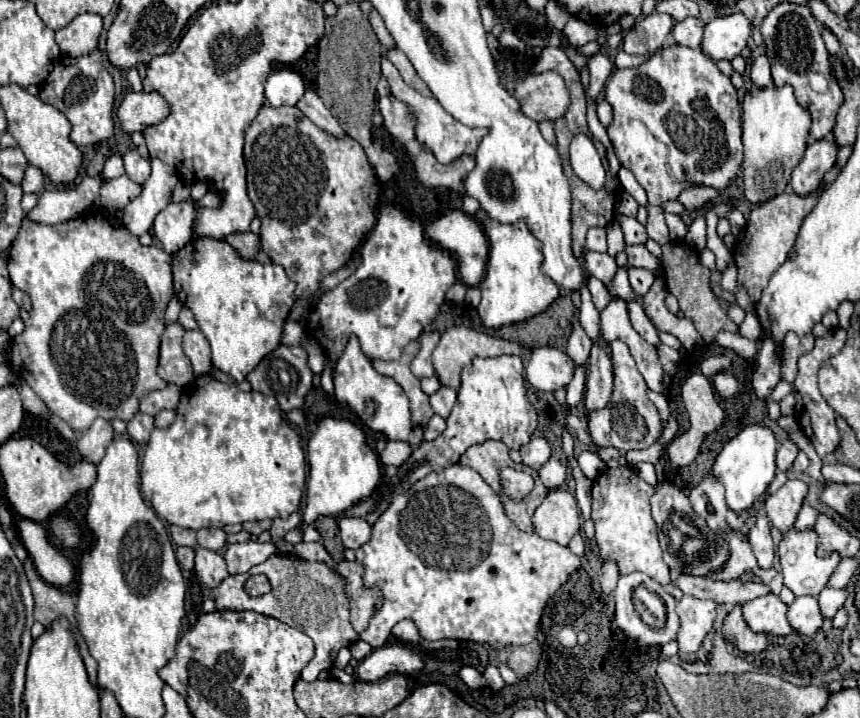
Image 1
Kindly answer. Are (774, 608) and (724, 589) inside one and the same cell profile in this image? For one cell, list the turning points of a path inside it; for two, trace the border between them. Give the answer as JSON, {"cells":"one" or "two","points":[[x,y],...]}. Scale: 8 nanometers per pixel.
{"cells":"two","points":[[740,605],[741,601],[755,600],[756,598],[759,598],[760,596],[765,596],[766,594],[769,594],[771,592]]}

